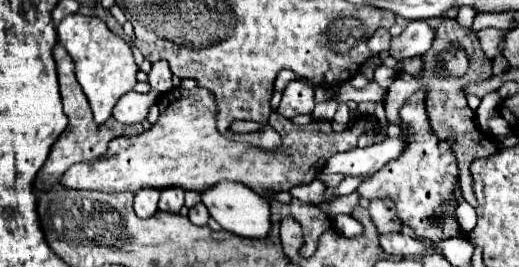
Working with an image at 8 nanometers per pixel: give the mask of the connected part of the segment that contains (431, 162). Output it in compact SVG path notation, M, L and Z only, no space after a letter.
M412 94L406 104L400 108L400 120L404 124L402 134L408 136L408 146L404 148L404 154L400 158L394 158L388 162L380 172L364 180L356 192L362 198L392 198L396 202L398 216L406 226L414 230L416 236L438 242L452 236L458 236L458 220L456 220L456 208L458 208L458 196L454 192L458 184L458 162L452 154L446 141L436 138L436 134L430 128L426 104L426 94Z

